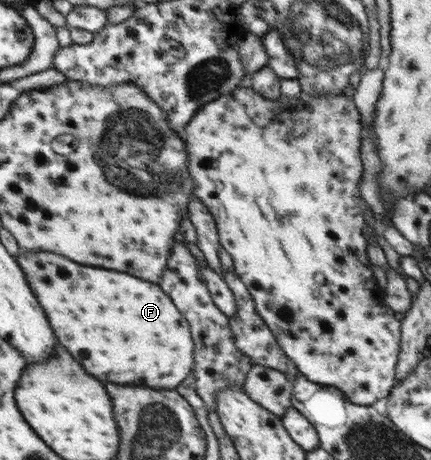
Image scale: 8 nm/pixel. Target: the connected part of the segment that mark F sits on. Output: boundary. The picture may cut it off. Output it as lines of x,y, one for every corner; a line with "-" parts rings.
21,249
18,261
25,269
26,280
37,294
37,300
41,302
50,324
55,324
59,342
71,350
71,356
75,356
75,360
79,360
97,380
137,384
152,389
174,389
185,382
193,368
190,324
187,324
185,314
175,308
171,298
161,292
157,284
123,272
81,266
57,252
46,250
27,252

